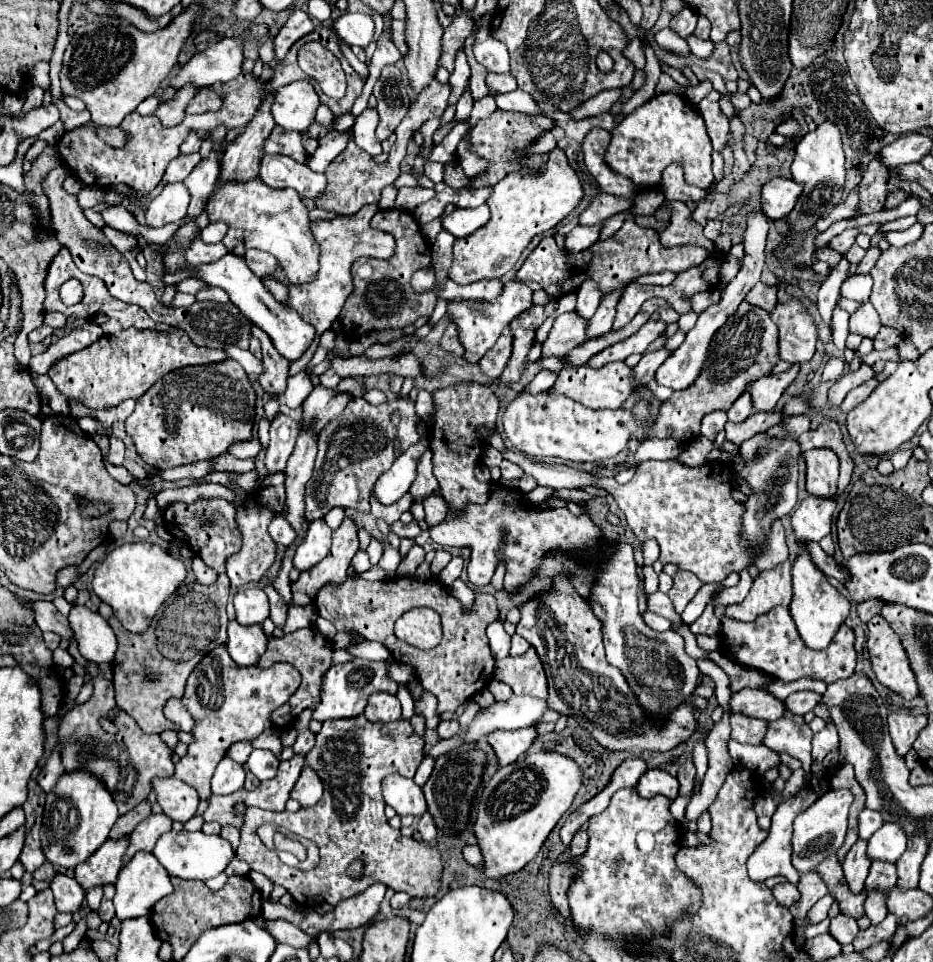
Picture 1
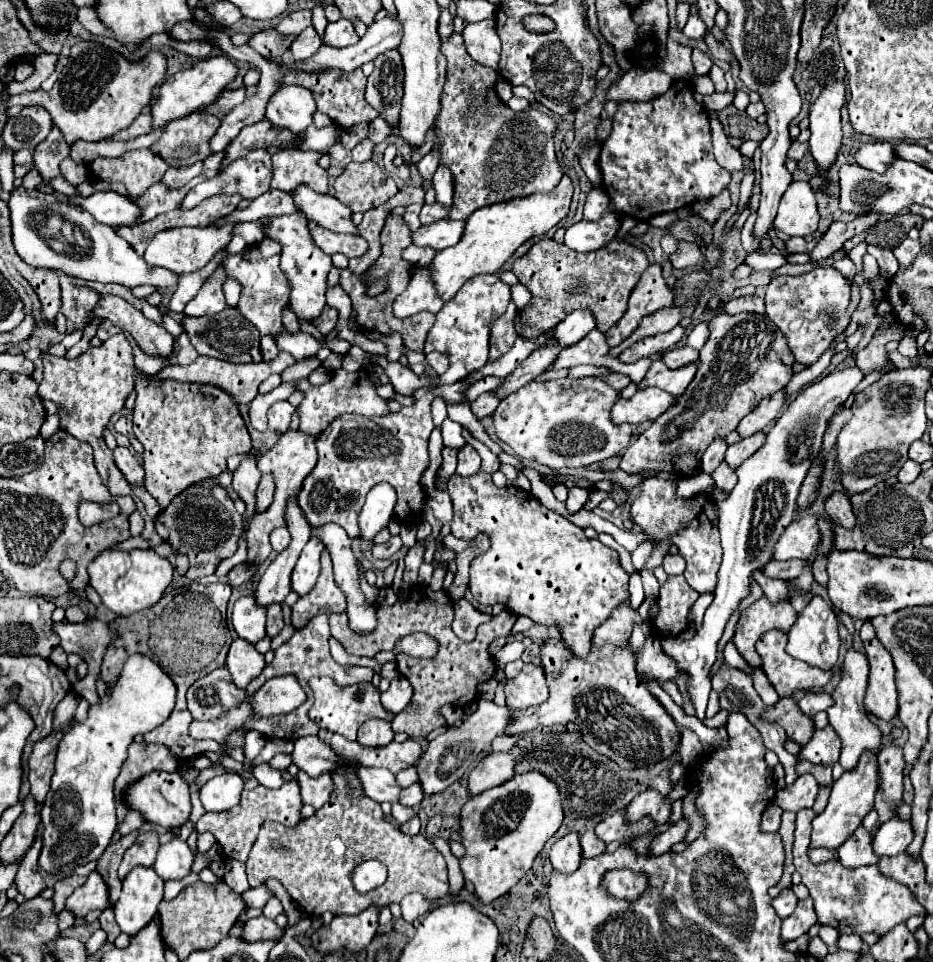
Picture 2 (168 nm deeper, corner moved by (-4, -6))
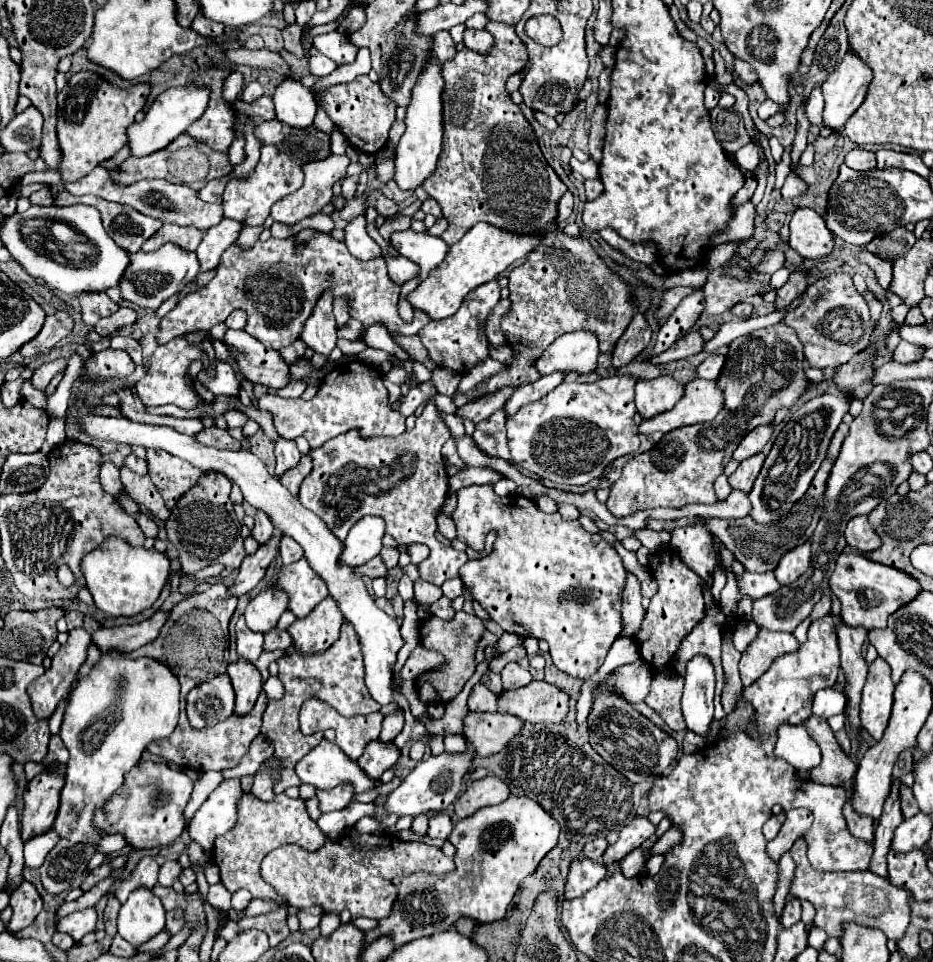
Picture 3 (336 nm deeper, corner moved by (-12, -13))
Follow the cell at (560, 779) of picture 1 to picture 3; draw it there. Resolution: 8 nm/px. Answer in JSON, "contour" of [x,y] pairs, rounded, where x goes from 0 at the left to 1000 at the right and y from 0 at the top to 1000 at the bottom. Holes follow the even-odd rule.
{"contour":[[[547,827],[534,838],[523,838],[489,854],[482,875],[489,881],[487,906],[474,911],[439,909],[422,913],[427,925],[416,954],[405,956],[405,965],[390,969],[390,981],[407,973],[418,973],[422,983],[446,975],[480,967],[493,954],[506,954],[512,960],[538,956],[557,917],[568,911],[579,894],[596,879],[600,867],[598,854],[583,844],[577,834],[564,827]]]}

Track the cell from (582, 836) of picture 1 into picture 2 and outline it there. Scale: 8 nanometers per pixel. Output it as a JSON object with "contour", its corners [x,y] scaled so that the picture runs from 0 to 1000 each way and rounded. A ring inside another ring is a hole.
{"contour":[[[628,864],[624,870],[622,870],[622,878],[624,878],[624,889],[630,893],[630,891],[639,891],[643,887],[650,885],[650,878],[637,868],[637,864]]]}

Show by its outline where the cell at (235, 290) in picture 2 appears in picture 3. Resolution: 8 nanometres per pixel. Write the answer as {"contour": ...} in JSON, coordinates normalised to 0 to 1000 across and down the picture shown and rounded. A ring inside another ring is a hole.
{"contour":[[[251,322],[244,331],[242,331],[242,335],[240,335],[244,341],[251,341],[251,343],[262,343],[262,339],[264,339],[264,324],[262,322]]]}

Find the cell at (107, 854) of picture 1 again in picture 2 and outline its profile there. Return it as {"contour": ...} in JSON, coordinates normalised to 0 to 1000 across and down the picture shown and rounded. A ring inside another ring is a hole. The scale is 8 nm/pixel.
{"contour":[[[99,905],[88,922],[84,922],[71,937],[71,945],[81,953],[92,953],[99,945],[114,945],[118,941],[116,922],[105,905]]]}

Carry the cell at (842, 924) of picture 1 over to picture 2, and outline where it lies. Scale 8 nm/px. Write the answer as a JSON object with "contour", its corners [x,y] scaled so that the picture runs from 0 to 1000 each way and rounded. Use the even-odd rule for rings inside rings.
{"contour":[[[881,962],[879,964],[879,974],[881,974],[881,978],[885,980],[885,982],[896,982],[898,980],[898,974],[900,974],[900,968],[898,966],[894,966],[894,964],[885,964],[885,962]]]}

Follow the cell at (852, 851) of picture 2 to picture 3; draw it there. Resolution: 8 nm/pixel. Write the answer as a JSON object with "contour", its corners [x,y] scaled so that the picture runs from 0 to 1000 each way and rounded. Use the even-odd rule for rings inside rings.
{"contour":[[[911,823],[907,827],[907,836],[905,836],[905,850],[909,854],[909,863],[913,869],[924,871],[928,875],[937,873],[937,859],[935,859],[935,850],[924,850],[924,846],[915,846],[915,840],[911,838]]]}

